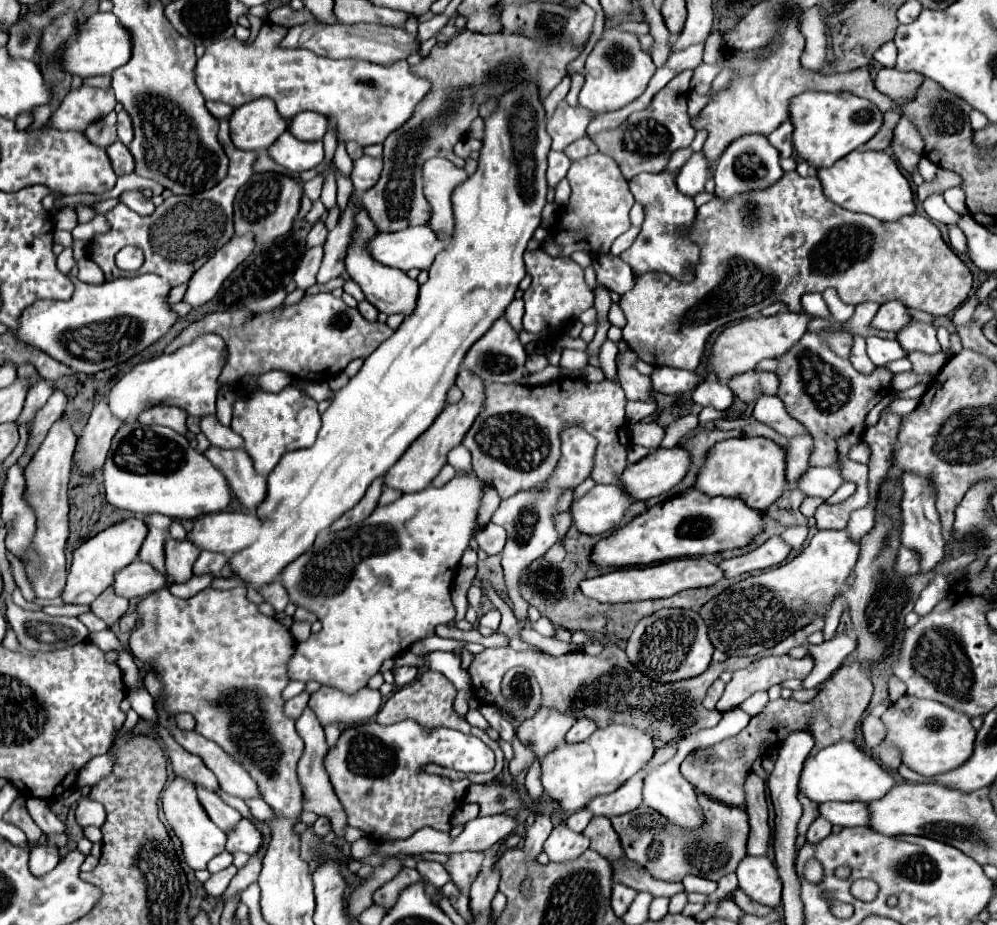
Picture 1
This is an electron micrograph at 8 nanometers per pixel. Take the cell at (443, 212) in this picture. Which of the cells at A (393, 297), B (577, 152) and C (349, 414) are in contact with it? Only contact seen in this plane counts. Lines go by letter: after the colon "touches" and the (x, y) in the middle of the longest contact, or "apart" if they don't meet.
A: apart
B: apart
C: touches (452, 208)

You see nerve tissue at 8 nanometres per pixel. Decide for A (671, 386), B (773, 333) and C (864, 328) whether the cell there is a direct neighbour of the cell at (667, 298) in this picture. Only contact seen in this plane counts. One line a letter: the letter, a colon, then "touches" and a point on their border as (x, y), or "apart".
A: touches (674, 367)
B: touches (740, 318)
C: touches (869, 300)

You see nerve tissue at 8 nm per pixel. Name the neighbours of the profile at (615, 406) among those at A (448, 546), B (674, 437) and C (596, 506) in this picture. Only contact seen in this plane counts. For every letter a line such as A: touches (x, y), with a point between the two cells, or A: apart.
A: touches (479, 479)
B: apart
C: touches (607, 484)

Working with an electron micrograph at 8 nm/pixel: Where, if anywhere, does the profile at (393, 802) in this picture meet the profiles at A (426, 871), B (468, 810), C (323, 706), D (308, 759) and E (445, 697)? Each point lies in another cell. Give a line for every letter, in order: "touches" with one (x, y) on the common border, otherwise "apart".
A: apart
B: touches (453, 812)
C: touches (358, 724)
D: touches (334, 788)
E: touches (441, 765)

